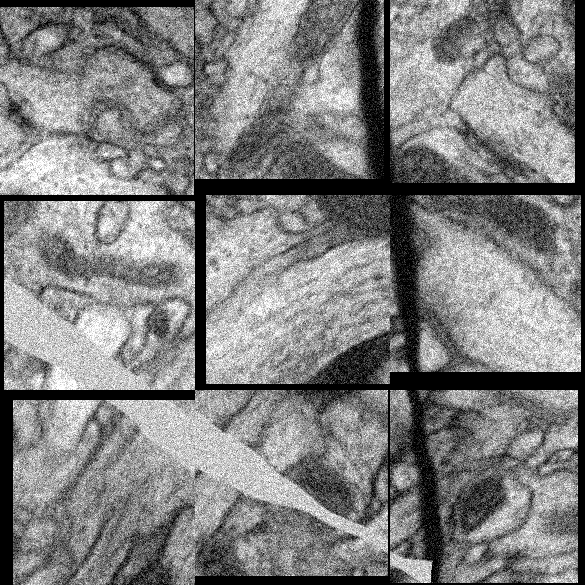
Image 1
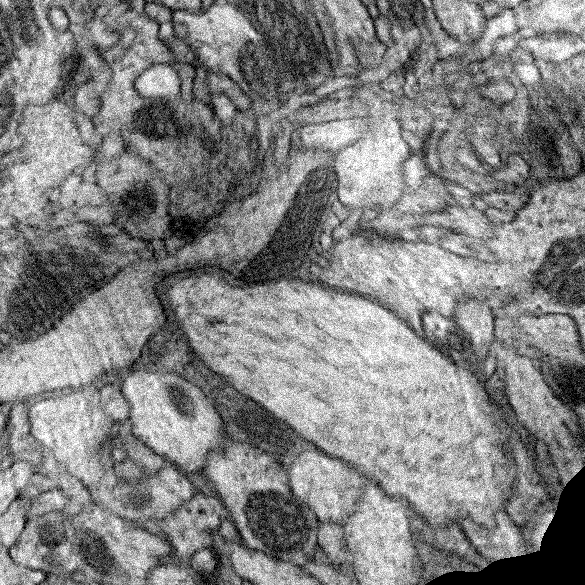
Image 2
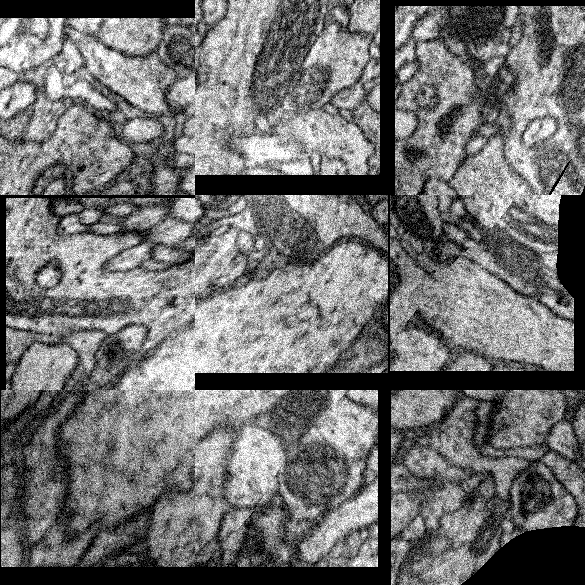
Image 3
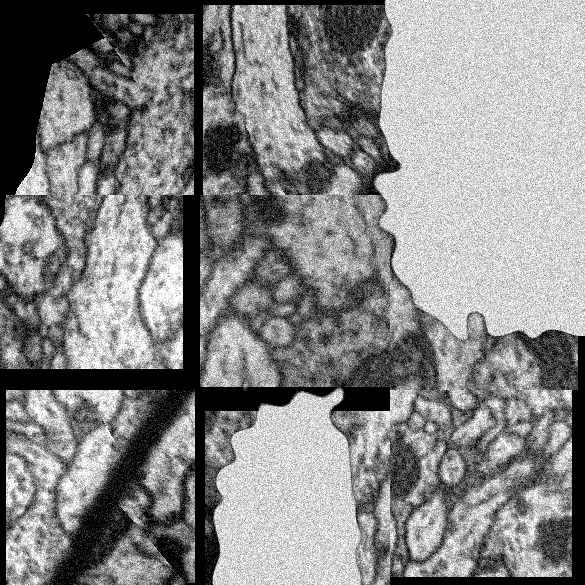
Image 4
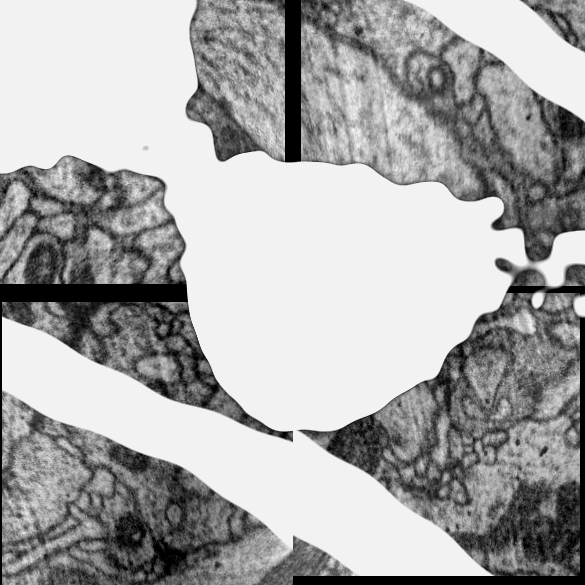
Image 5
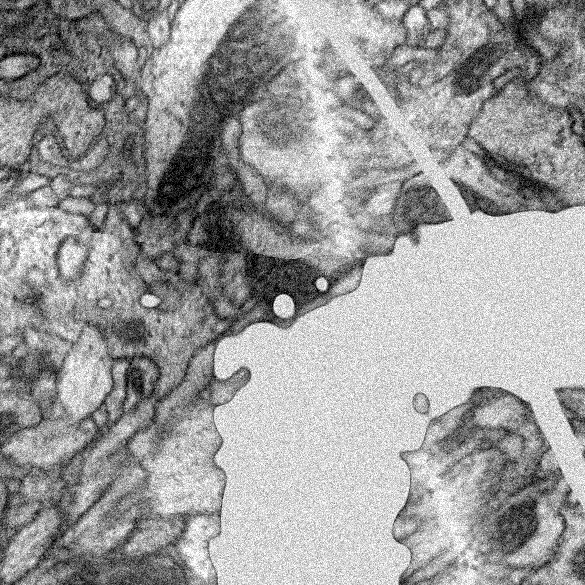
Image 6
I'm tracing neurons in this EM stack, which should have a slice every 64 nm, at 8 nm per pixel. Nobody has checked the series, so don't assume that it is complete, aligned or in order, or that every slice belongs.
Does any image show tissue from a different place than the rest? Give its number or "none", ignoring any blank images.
4

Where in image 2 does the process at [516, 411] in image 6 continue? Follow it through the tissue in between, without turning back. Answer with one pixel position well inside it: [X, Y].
[112, 399]

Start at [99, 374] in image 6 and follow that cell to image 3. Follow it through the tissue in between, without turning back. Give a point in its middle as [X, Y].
[44, 369]

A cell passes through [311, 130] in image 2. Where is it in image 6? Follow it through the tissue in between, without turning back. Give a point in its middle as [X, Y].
[295, 144]

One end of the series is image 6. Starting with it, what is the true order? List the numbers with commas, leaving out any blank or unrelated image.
6, 1, 3, 5, 2

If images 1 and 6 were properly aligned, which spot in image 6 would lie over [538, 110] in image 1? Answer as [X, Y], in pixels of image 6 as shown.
[557, 129]

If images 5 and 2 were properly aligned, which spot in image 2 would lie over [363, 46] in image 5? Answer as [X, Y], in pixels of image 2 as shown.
[362, 294]

